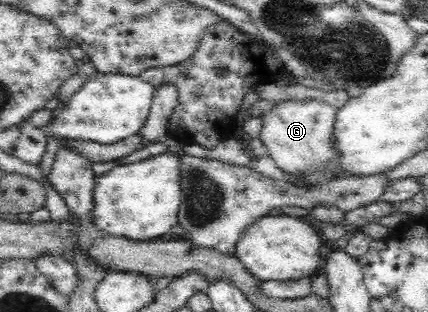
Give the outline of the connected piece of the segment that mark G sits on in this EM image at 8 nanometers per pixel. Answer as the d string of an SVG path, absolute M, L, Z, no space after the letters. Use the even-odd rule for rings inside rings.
M288 98L276 101L260 115L262 127L258 138L267 147L268 156L284 172L296 174L319 168L335 156L331 133L336 112L337 109L324 100Z

